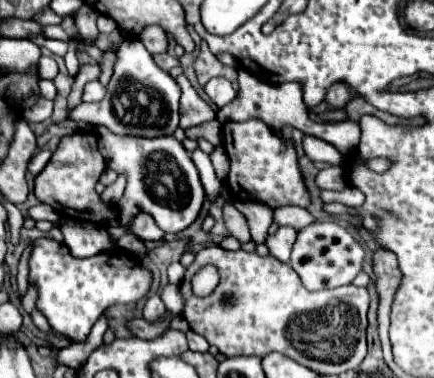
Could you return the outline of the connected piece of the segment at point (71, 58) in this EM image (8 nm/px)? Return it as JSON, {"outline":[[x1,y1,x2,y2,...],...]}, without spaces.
{"outline":[[69,42,69,52,65,54,65,64,67,64,69,76,75,78,77,72,79,72,79,62,77,62,77,42]]}

